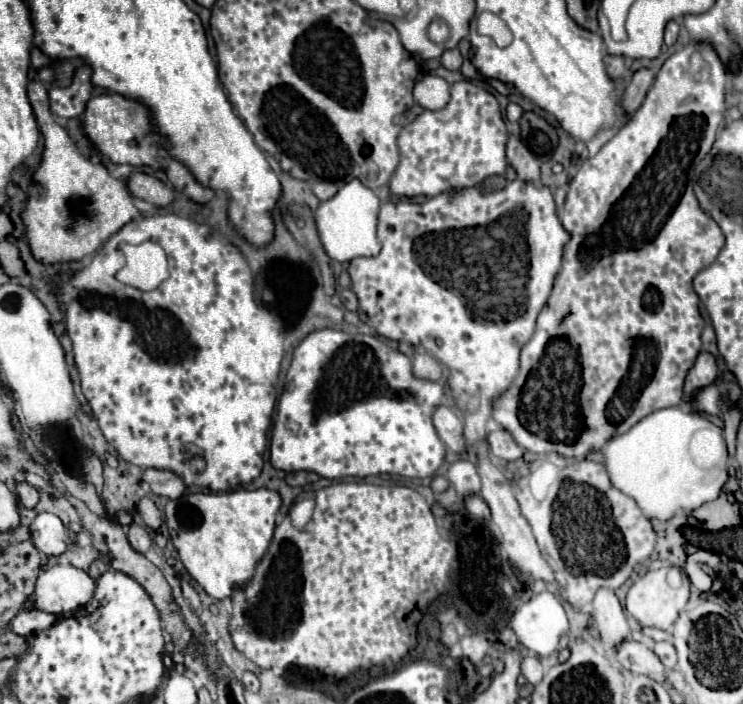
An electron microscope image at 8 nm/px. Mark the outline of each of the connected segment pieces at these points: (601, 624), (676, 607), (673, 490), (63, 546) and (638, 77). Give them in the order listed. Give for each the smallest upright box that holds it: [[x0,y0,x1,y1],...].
[[593,589,629,655],[627,567,689,629],[603,407,727,519],[31,513,69,557],[621,67,653,115]]

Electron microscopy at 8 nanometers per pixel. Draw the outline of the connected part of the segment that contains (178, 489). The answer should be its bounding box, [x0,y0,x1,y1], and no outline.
[143,469,185,499]

